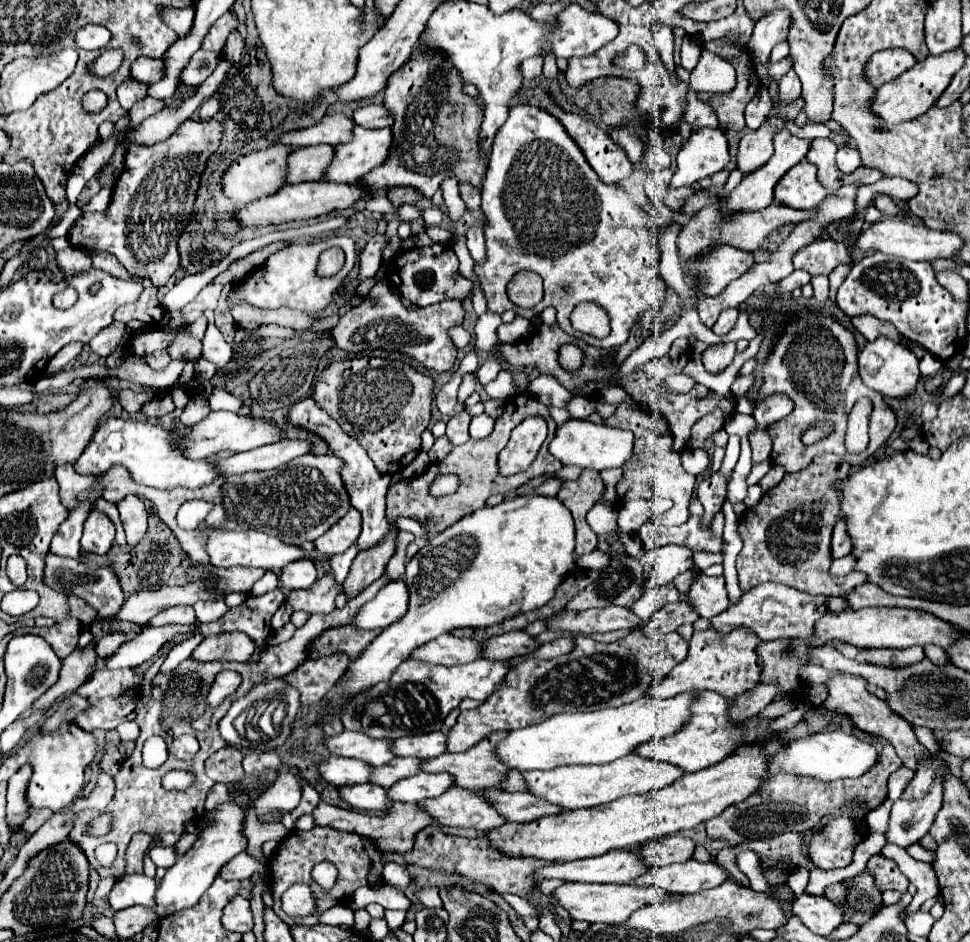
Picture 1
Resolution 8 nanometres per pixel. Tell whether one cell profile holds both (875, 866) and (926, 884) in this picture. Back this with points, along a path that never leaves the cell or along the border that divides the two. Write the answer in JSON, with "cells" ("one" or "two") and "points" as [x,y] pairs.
{"cells":"two","points":[[881,854],[889,859],[893,859],[899,866],[901,873],[909,879],[910,883]]}

